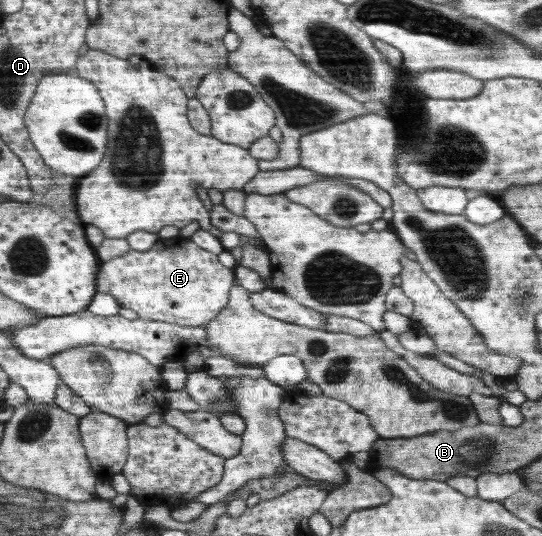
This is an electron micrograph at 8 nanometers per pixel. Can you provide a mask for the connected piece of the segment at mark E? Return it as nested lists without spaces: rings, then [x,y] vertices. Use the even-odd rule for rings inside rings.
[[[181,234],[171,239],[161,238],[147,251],[129,250],[121,257],[103,262],[98,273],[98,290],[113,295],[121,307],[130,307],[138,313],[139,318],[175,323],[181,327],[205,327],[218,318],[218,314],[228,305],[233,283],[233,268],[227,269],[217,261],[215,253],[201,249],[190,238]]]

